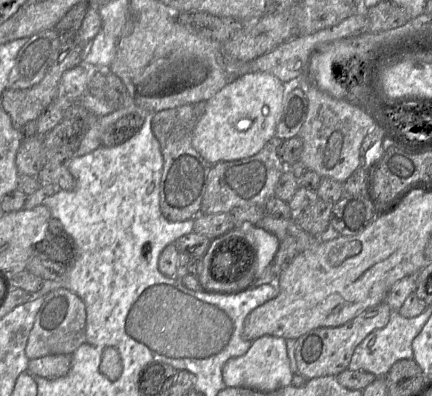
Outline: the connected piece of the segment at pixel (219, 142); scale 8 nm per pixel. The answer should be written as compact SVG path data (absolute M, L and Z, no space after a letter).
M249 71L225 85L206 102L206 108L192 133L194 149L210 164L235 161L257 154L264 145L274 140L288 85L270 73Z

